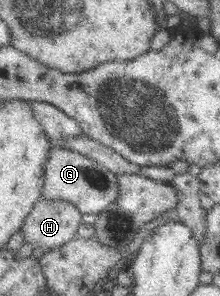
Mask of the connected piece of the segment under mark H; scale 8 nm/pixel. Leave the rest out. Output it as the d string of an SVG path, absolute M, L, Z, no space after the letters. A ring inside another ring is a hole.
M41 198L33 212L29 214L26 224L22 229L24 242L31 244L34 248L40 248L44 253L57 250L68 242L77 238L83 224L83 212L76 205L65 201L53 201Z

